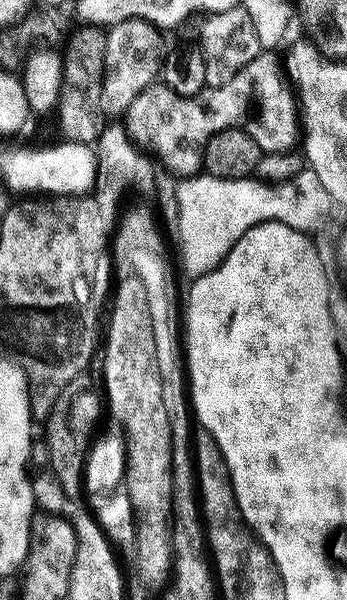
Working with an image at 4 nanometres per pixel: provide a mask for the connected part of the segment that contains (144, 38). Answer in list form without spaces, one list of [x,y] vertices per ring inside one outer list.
[[[132,17],[129,21],[119,21],[107,30],[108,51],[104,59],[104,74],[102,88],[98,96],[104,100],[104,113],[116,119],[119,115],[127,114],[130,103],[146,88],[153,84],[160,73],[160,64],[164,61],[164,45],[152,38],[153,26],[149,22]]]

